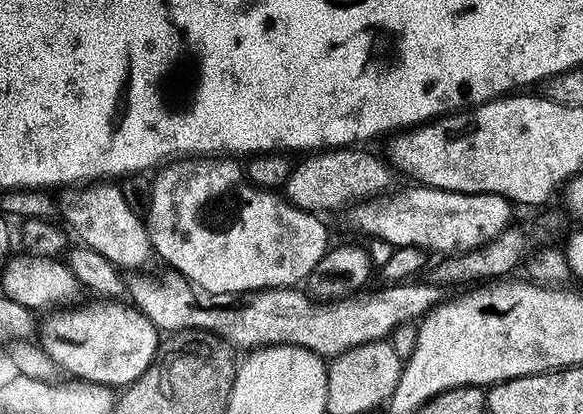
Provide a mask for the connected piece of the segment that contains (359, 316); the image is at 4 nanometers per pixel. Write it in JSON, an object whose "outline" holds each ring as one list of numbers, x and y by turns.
{"outline":[[135,273,126,280,127,287,130,291,130,300,134,303,134,306,140,311,140,313,144,315,144,317,149,320,152,325,154,325,154,327,159,328,160,332,167,333,167,331,187,331,183,333,206,333,208,335,217,335,224,343,235,349,240,349,239,347,247,347,246,349,258,349,261,347,276,347,277,345,293,345,294,347,304,347,305,349,309,349,315,355,320,357,334,357,341,353,345,353,346,351,351,351,354,347,365,345,366,343,378,343,386,340,388,337,393,335,394,330,397,329,399,325,402,323,410,323,418,320,420,317,426,316,427,313,436,306,436,301,430,297,430,288,433,283,429,281,423,281,422,283,417,284,416,287,407,287,411,285,387,285,383,287,385,289,380,293,380,295,373,295,371,297,365,295,361,299,355,299,359,297,346,297,336,299,335,302,319,302,318,299,312,298,306,290,300,289,298,286,267,287,263,291,256,291,254,294,244,293,228,301,223,297,200,293,188,279,183,278,183,276,178,273,167,273,171,275,163,275,160,279,154,279,151,275,143,274,147,273]]}

